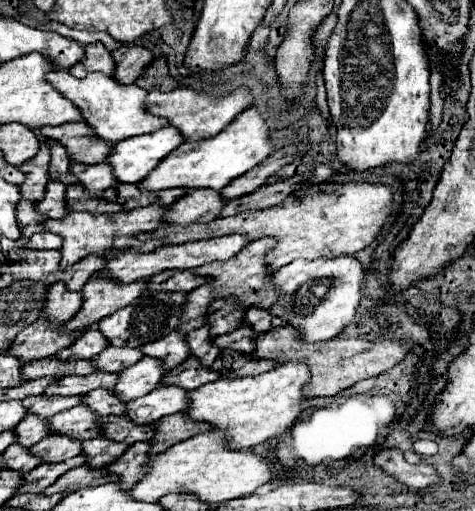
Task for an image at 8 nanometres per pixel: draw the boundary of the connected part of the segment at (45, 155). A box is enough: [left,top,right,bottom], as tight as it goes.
[19,138,49,200]

